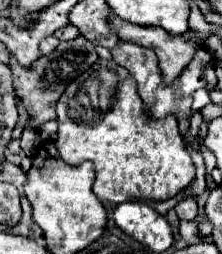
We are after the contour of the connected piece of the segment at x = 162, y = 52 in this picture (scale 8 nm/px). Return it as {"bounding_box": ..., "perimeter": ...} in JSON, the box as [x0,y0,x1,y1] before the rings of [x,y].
{"bounding_box":[111,16,205,84],"perimeter":[[[117,16],[111,20],[111,28],[123,40],[153,48],[161,60],[163,82],[167,82],[167,84],[179,76],[179,72],[195,56],[195,50],[199,50],[199,46],[203,46],[203,42],[205,42],[193,30],[187,30],[181,36],[173,36],[157,26],[135,26],[131,22],[123,22]]]}

